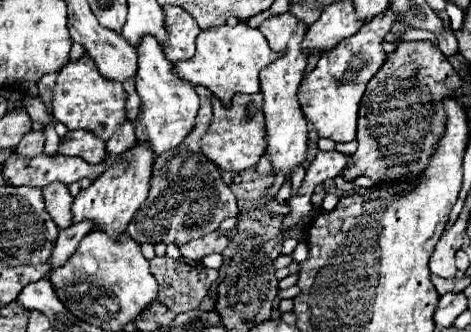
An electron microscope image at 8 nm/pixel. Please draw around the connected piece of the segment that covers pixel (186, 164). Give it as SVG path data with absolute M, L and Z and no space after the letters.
M196 85L194 89L200 97L200 111L194 131L184 139L182 147L176 147L174 151L158 155L154 159L148 199L136 211L134 219L128 225L128 235L138 243L184 245L190 239L198 239L206 233L216 231L222 219L238 215L234 193L222 181L220 169L212 161L208 161L208 157L200 149L200 139L202 135L206 135L212 119L212 105L210 105L212 91L202 85Z

